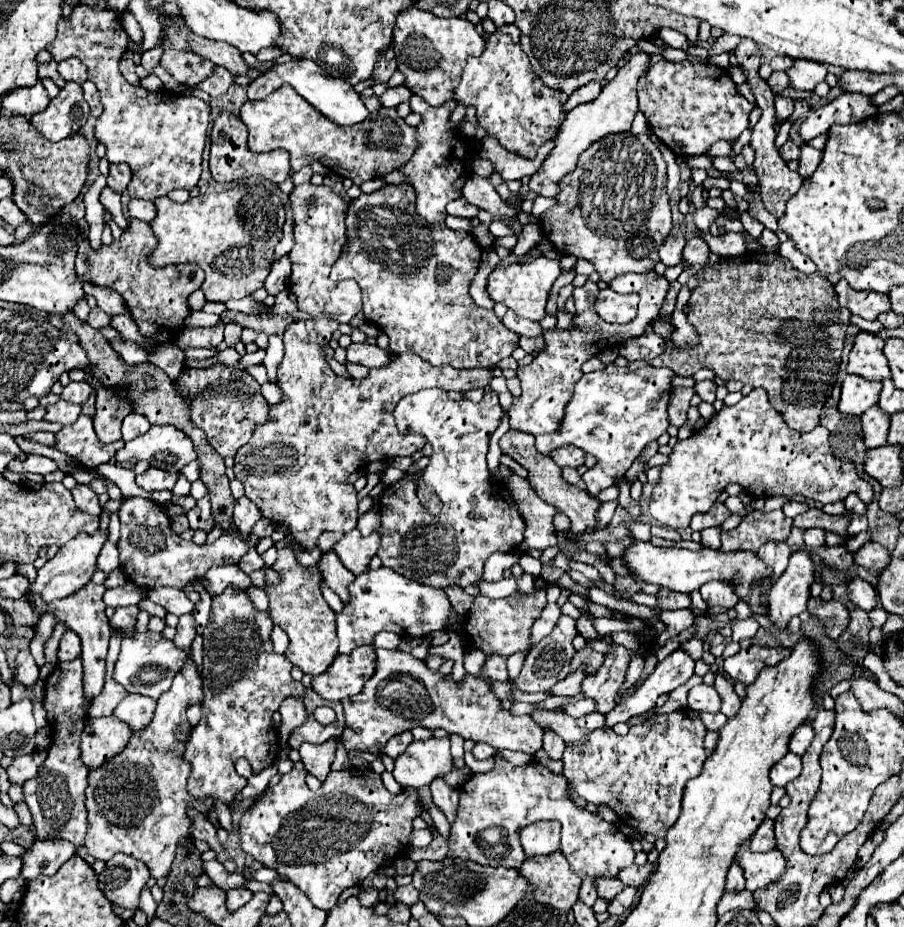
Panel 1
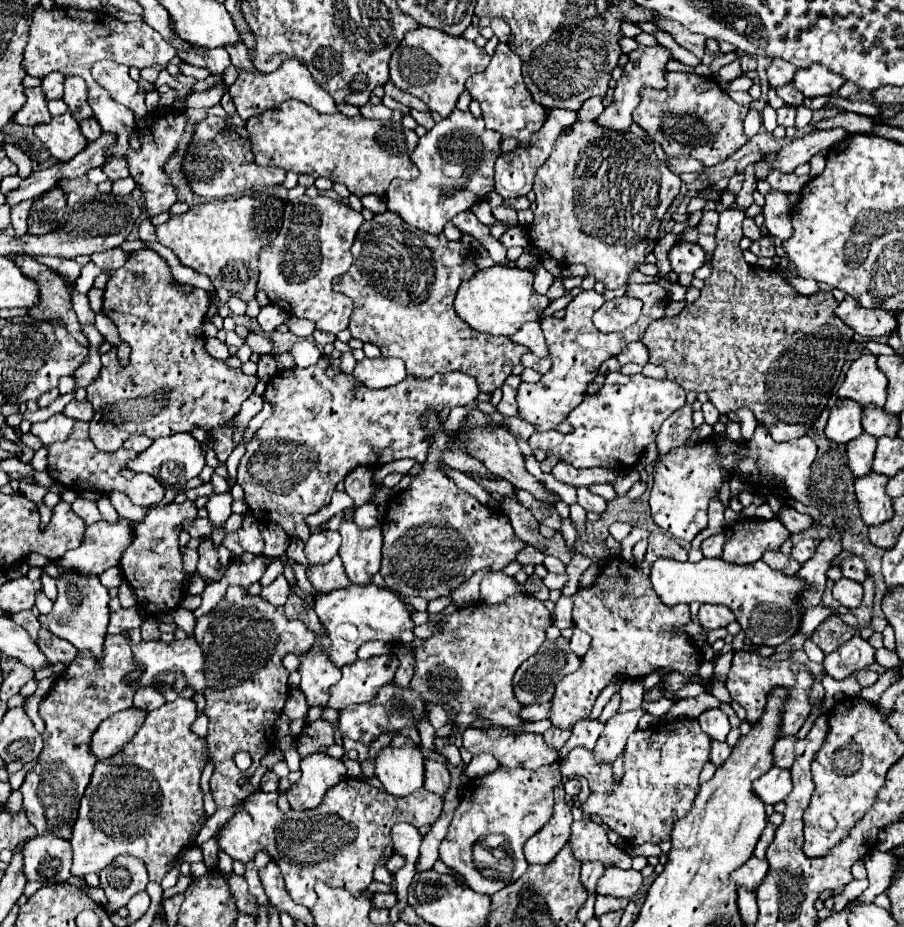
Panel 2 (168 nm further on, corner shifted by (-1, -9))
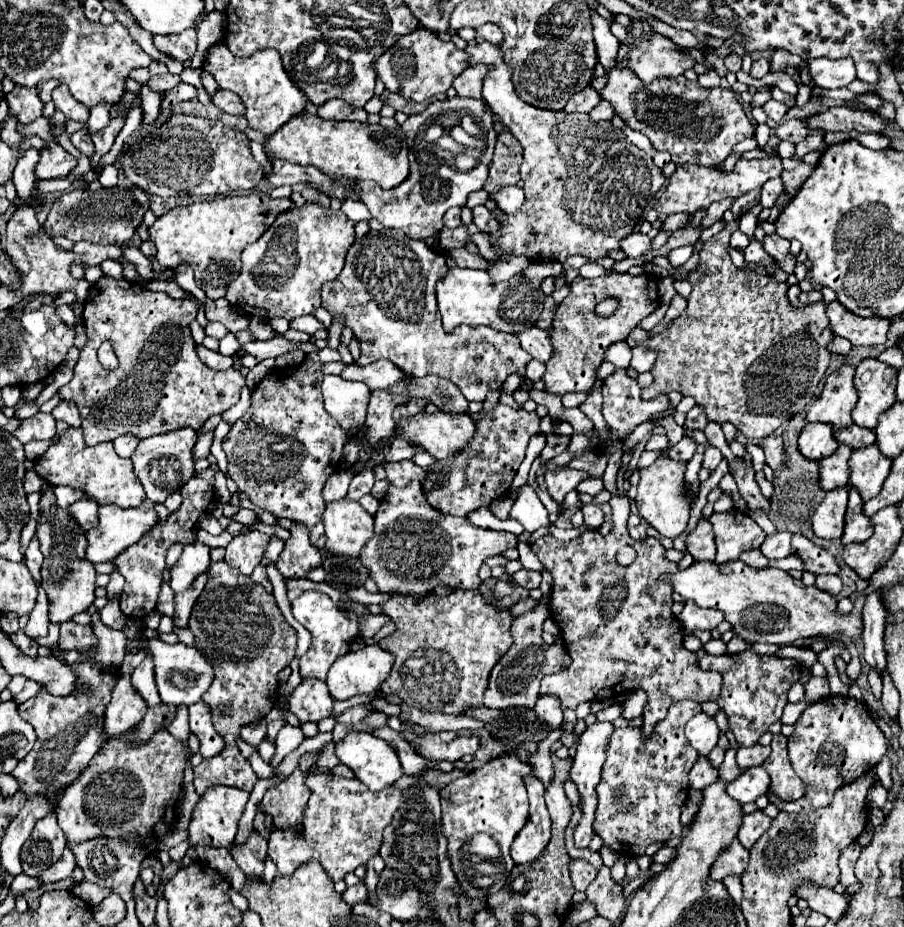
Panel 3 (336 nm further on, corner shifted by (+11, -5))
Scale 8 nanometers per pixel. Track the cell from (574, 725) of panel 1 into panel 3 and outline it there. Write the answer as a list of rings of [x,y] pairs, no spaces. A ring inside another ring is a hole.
[[[454,590],[448,596],[412,596],[392,594],[390,600],[380,604],[382,614],[396,624],[396,632],[382,638],[380,646],[396,656],[388,680],[380,686],[384,694],[396,694],[402,702],[422,712],[462,714],[468,708],[482,706],[484,688],[488,684],[488,672],[500,660],[500,656],[512,646],[510,610],[496,610],[484,602],[476,590]]]

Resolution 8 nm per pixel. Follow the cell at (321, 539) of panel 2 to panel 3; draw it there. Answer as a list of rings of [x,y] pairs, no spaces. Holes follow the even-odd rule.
[[[318,522],[318,524],[310,530],[310,540],[312,540],[312,544],[314,544],[316,548],[324,548],[324,544],[326,544],[326,534],[324,534],[324,524],[322,524],[322,522]]]

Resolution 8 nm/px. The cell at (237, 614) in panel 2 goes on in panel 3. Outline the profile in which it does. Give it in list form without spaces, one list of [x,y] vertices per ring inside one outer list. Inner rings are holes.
[[[224,560],[212,562],[208,568],[208,582],[190,616],[190,630],[196,636],[196,648],[214,664],[216,670],[214,682],[202,700],[212,710],[214,728],[226,740],[226,750],[222,754],[202,760],[194,768],[194,788],[198,794],[204,794],[206,788],[216,784],[252,792],[258,776],[250,768],[250,762],[240,754],[236,738],[242,726],[262,718],[260,708],[274,706],[278,698],[278,672],[292,662],[296,650],[296,632],[284,620],[274,596],[266,594],[258,584],[250,588],[238,586],[238,582],[242,582],[238,578],[246,576],[240,576],[240,572]]]

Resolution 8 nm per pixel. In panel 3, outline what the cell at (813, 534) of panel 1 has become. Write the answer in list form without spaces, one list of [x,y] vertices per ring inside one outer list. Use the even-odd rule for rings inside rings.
[[[776,532],[774,536],[766,536],[764,544],[760,546],[760,552],[768,560],[786,558],[786,556],[790,556],[790,540],[792,540],[790,532]]]

